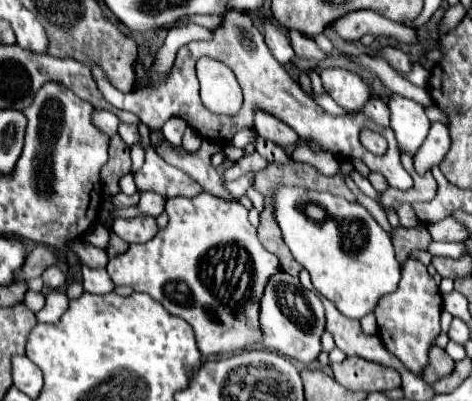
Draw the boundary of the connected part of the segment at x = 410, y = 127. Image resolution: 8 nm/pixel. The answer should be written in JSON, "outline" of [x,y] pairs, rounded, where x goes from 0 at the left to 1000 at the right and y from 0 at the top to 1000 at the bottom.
{"outline":[[[833,229],[820,244],[820,269],[828,289],[828,324],[837,329],[845,374],[875,389],[892,369],[913,314],[896,279],[896,264],[871,244]]]}

